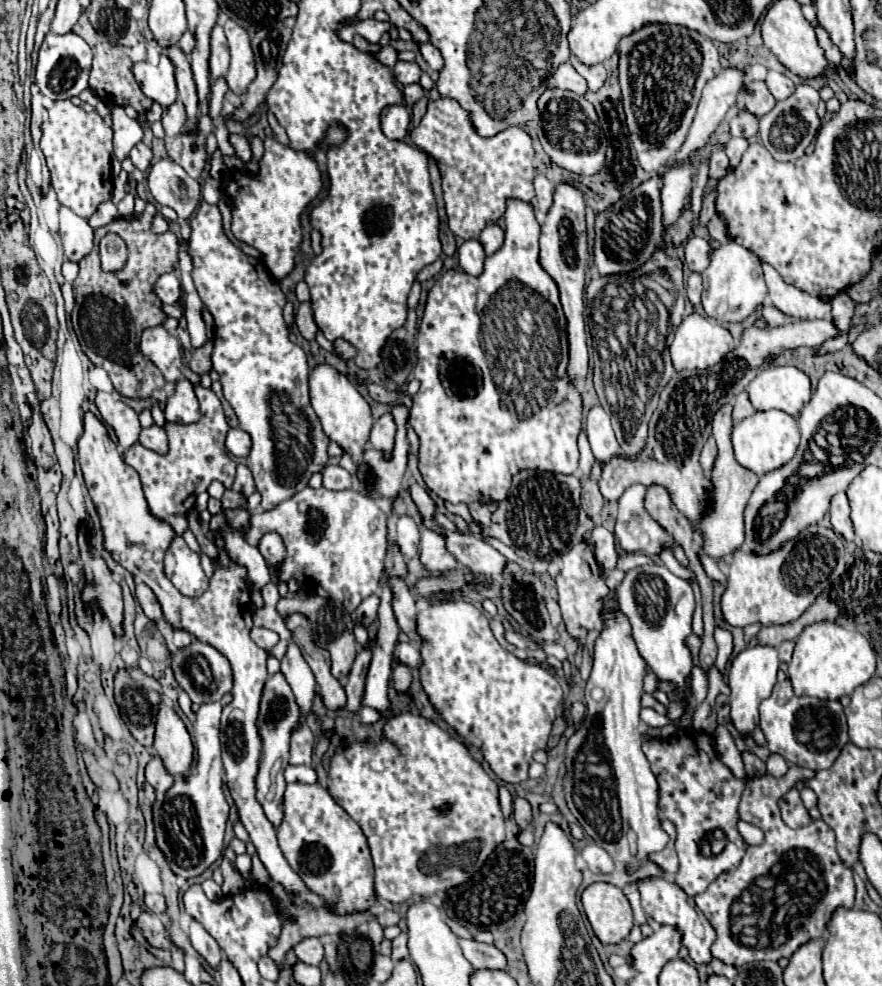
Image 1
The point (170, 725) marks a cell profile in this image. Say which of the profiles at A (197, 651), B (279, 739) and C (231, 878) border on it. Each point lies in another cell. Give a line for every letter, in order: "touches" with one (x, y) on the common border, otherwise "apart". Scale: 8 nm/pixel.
A: apart
B: apart
C: apart

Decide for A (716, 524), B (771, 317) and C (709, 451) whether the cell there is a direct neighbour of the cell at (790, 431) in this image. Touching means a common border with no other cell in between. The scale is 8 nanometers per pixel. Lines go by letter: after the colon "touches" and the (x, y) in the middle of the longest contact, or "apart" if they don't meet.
A: touches (735, 456)
B: apart
C: apart

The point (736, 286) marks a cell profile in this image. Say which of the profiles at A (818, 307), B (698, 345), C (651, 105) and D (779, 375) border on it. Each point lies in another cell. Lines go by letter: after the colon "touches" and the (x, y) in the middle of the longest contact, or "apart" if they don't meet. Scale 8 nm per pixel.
A: touches (763, 280)
B: touches (712, 318)
C: apart
D: apart

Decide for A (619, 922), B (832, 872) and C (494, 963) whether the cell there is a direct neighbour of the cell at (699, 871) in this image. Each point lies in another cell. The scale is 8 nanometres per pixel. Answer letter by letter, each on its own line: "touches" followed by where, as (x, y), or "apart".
A: apart
B: touches (723, 872)
C: apart

